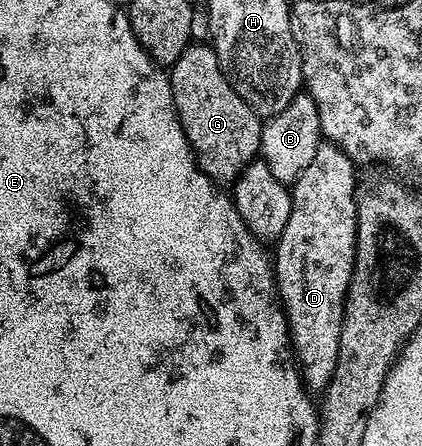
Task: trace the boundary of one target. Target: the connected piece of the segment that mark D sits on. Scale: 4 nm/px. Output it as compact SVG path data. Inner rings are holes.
M320 143L317 155L309 162L309 167L290 186L291 210L289 223L281 231L273 249L273 268L275 286L279 288L279 300L287 315L287 327L291 334L291 347L295 350L295 360L301 370L303 384L308 390L326 390L333 379L337 367L337 355L341 343L343 326L343 307L347 299L347 288L355 266L355 232L357 231L357 180L355 181L356 162L345 155L343 149L330 143Z

